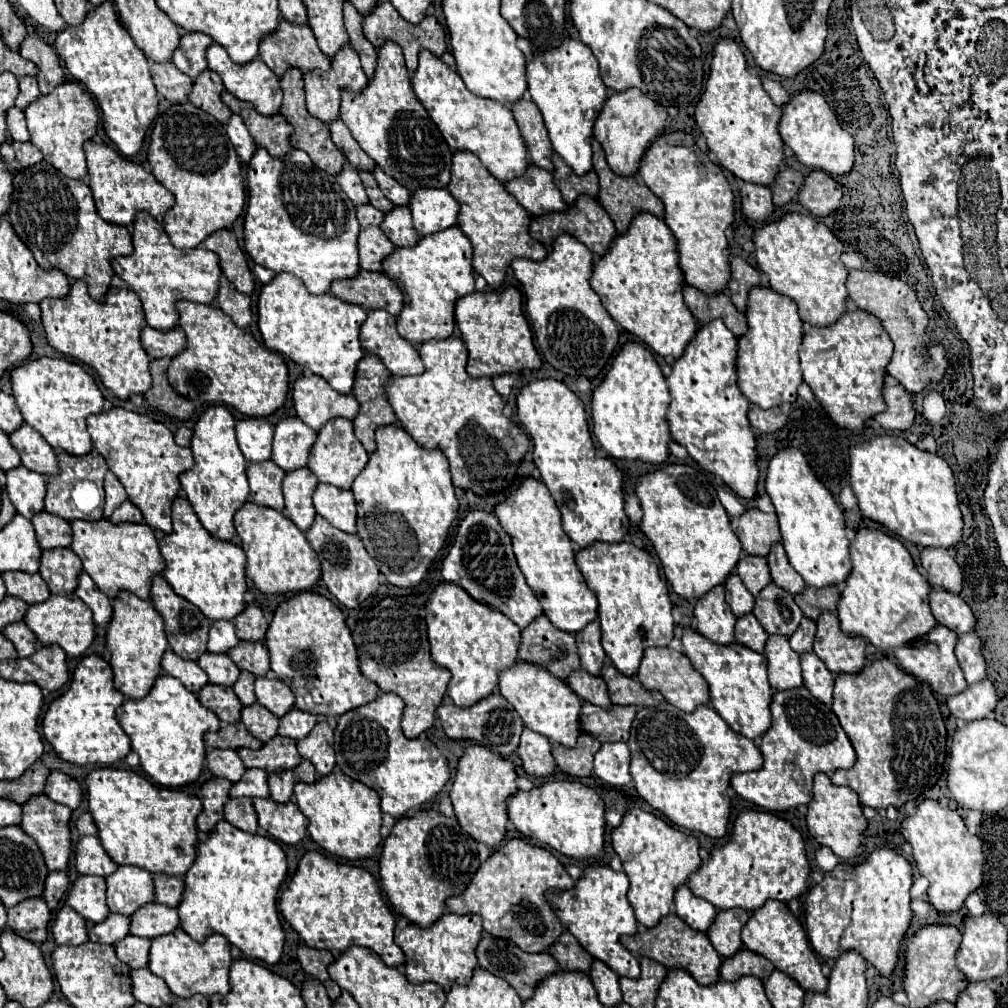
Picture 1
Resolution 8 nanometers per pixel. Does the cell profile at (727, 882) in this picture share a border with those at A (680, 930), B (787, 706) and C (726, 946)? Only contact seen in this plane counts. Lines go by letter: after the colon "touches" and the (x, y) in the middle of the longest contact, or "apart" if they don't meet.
A: apart
B: touches (765, 809)
C: touches (734, 908)

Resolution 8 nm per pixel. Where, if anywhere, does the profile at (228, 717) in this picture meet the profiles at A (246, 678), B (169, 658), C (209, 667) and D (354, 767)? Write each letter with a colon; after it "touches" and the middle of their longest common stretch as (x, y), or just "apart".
A: touches (237, 696)
B: touches (201, 687)
C: touches (220, 684)
D: apart

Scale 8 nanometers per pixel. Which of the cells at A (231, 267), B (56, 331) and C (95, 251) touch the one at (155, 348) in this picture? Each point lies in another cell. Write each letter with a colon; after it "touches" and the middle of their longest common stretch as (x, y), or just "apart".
A: apart
B: touches (141, 344)
C: apart

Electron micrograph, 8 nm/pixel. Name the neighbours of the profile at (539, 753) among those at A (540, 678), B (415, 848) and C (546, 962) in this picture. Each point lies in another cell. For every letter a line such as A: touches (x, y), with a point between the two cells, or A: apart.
A: touches (539, 733)
B: apart
C: apart

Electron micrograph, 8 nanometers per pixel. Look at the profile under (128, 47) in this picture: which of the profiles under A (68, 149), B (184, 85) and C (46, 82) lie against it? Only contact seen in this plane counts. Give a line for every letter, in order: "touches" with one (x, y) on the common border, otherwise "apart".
A: touches (91, 95)
B: touches (153, 80)
C: touches (58, 57)

